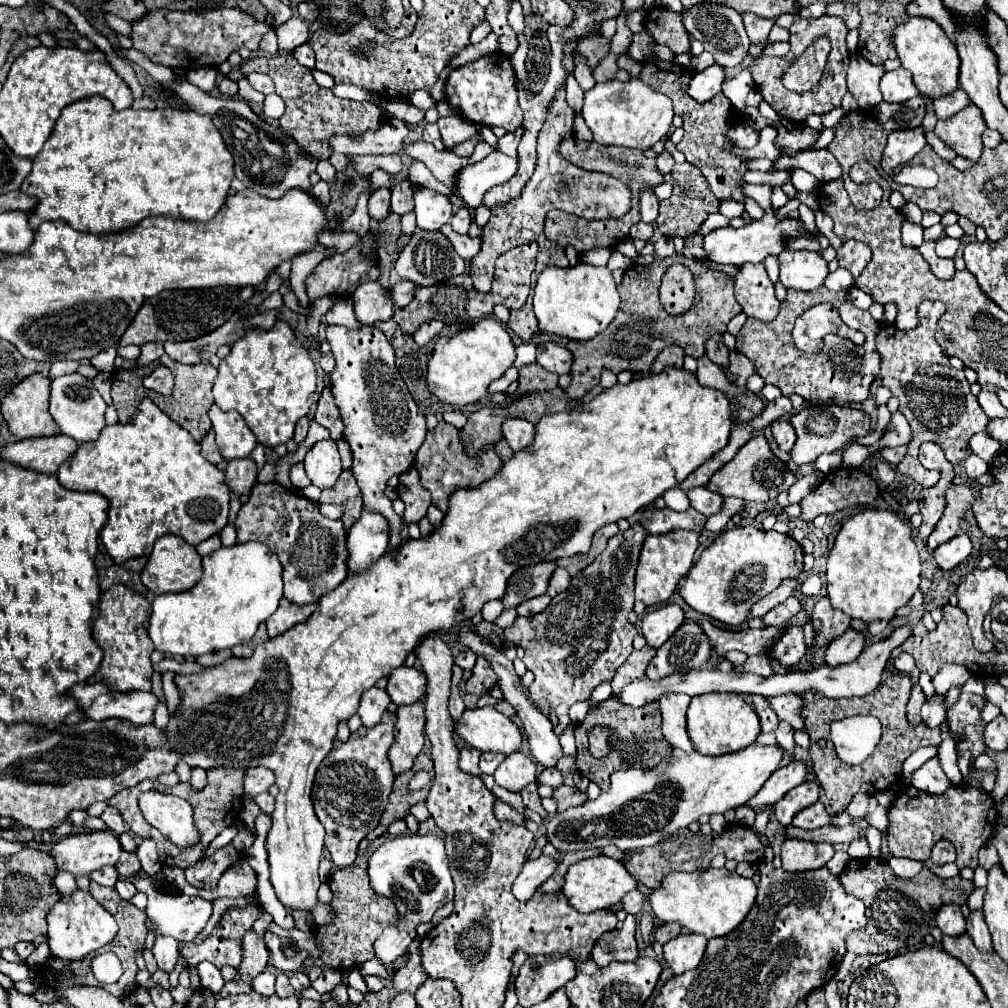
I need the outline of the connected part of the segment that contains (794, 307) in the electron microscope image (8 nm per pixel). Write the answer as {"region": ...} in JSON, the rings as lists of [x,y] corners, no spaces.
{"region":[[[787,290],[787,300],[783,302],[781,312],[773,322],[747,318],[741,332],[737,334],[735,350],[755,364],[755,372],[767,384],[775,384],[777,388],[781,388],[783,396],[799,394],[809,402],[817,400],[831,404],[851,404],[867,400],[869,386],[879,372],[879,354],[875,350],[875,340],[865,338],[865,344],[855,346],[841,338],[829,338],[829,342],[825,342],[823,354],[801,352],[791,338],[791,330],[797,316],[811,306],[813,306],[813,292]]]}

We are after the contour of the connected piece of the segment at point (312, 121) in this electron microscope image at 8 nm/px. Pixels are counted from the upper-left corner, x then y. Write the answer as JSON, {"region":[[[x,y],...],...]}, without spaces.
{"region":[[[263,54],[255,56],[241,64],[241,72],[243,76],[249,76],[251,72],[263,72],[275,82],[275,92],[285,102],[285,114],[279,118],[281,128],[289,130],[295,142],[299,144],[299,148],[303,148],[303,152],[307,152],[309,156],[315,156],[317,160],[327,160],[333,154],[329,146],[329,138],[333,134],[359,138],[367,130],[379,130],[385,122],[377,104],[343,100],[343,98],[337,98],[331,90],[317,86],[317,82],[313,80],[313,74],[305,66],[297,64],[297,60],[291,54],[279,54],[271,58],[265,58]]]}

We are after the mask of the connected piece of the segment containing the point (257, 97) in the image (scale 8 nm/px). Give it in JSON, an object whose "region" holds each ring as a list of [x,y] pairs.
{"region":[[[239,78],[237,80],[237,86],[239,86],[239,98],[241,100],[253,100],[253,102],[259,102],[259,104],[263,104],[263,100],[265,100],[265,96],[261,94],[261,92],[257,92],[257,90],[253,90],[251,88],[251,84],[247,82],[247,78]]]}

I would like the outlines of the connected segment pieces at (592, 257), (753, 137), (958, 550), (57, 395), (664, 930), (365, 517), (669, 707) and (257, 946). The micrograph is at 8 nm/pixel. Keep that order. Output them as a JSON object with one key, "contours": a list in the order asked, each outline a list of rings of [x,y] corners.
{"contours":[[[[594,248],[590,251],[587,251],[581,257],[581,262],[595,266],[606,266],[610,257],[611,251],[609,248]]],[[[743,122],[733,125],[728,133],[728,138],[737,147],[749,149],[757,145],[757,142],[759,141],[759,135],[758,132],[754,130],[751,126],[743,125],[748,124]]],[[[959,534],[959,536],[951,538],[949,542],[941,544],[933,552],[933,558],[941,570],[951,570],[957,564],[961,564],[969,554],[971,554],[971,540],[967,534]]],[[[81,374],[61,376],[61,378],[55,378],[51,382],[51,408],[49,408],[49,412],[51,412],[53,420],[57,422],[57,426],[61,428],[61,432],[71,436],[79,444],[93,442],[101,434],[101,430],[105,428],[105,408],[107,408],[107,404],[101,398],[101,394],[95,390],[93,382]]],[[[675,922],[661,924],[661,926],[657,928],[657,942],[659,942],[659,944],[665,944],[667,940],[675,938],[677,934],[681,934],[681,924],[675,924]]],[[[361,510],[361,518],[349,528],[349,572],[361,572],[377,562],[389,548],[389,524],[377,512]]],[[[677,692],[659,698],[659,710],[663,716],[663,736],[671,746],[677,746],[685,752],[695,750],[687,736],[687,720],[685,720],[689,700],[691,698],[687,694],[677,694]]],[[[253,930],[247,932],[247,936],[243,936],[243,960],[237,968],[237,976],[235,976],[235,980],[225,982],[219,996],[223,998],[229,994],[251,992],[251,980],[257,974],[261,974],[267,964],[269,964],[269,950],[267,950],[263,938],[259,938]]]]}

